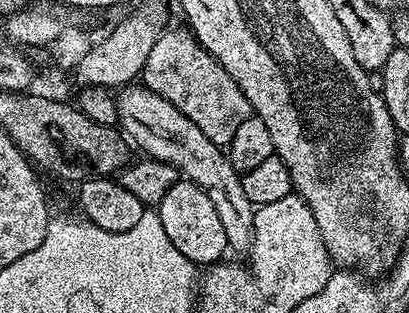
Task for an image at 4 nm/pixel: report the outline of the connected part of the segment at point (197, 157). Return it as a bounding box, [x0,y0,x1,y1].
[117,84,256,256]

